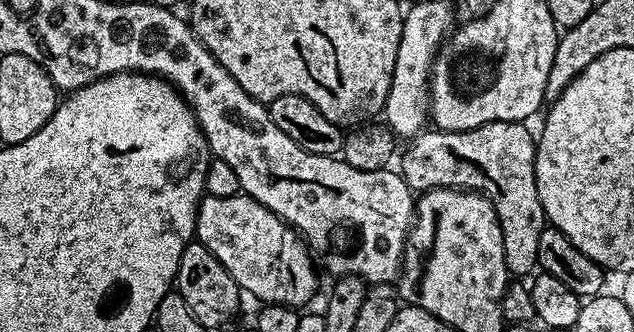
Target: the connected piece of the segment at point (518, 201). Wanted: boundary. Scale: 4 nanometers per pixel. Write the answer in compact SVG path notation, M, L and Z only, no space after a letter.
M495 120L470 130L445 132L425 130L407 141L408 149L400 160L400 177L413 193L423 194L431 188L459 188L479 192L487 196L496 207L496 217L502 230L502 246L509 273L516 278L528 278L538 268L538 237L546 227L544 207L538 198L536 181L536 140L529 125L515 120Z

